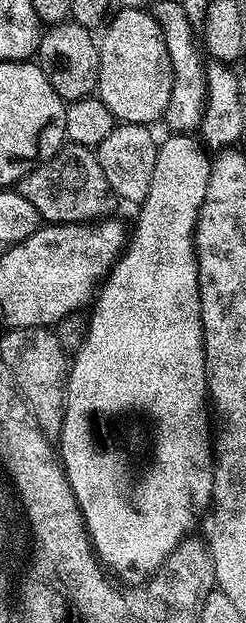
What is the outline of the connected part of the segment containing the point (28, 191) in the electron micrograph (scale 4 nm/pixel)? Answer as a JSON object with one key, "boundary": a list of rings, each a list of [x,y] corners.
{"boundary":[[[65,142],[60,152],[50,161],[38,165],[25,179],[20,180],[18,190],[34,209],[38,209],[41,220],[45,224],[53,223],[90,223],[115,216],[118,200],[114,189],[110,189],[110,181],[106,181],[106,173],[102,173],[102,165],[98,165],[98,157],[91,147],[83,147],[77,143]]]}

